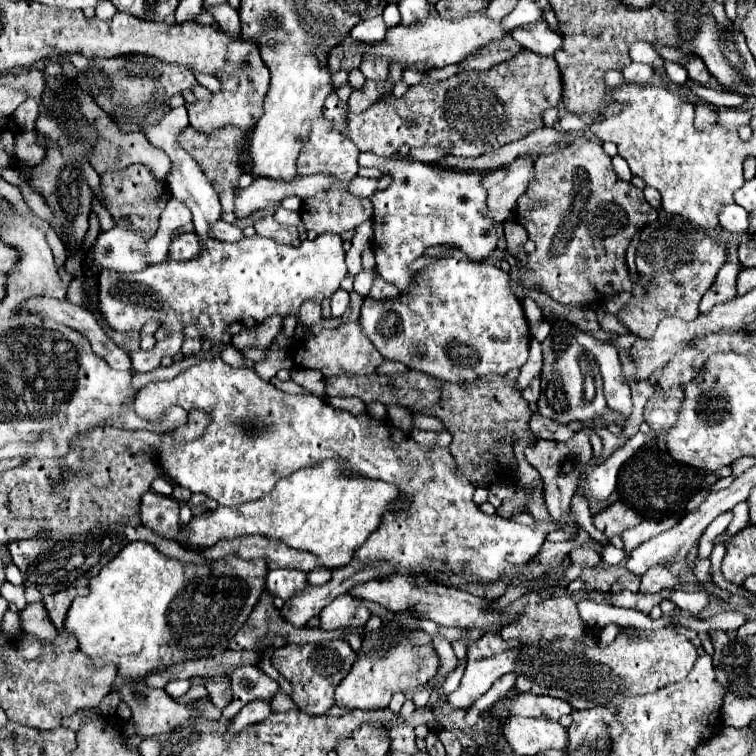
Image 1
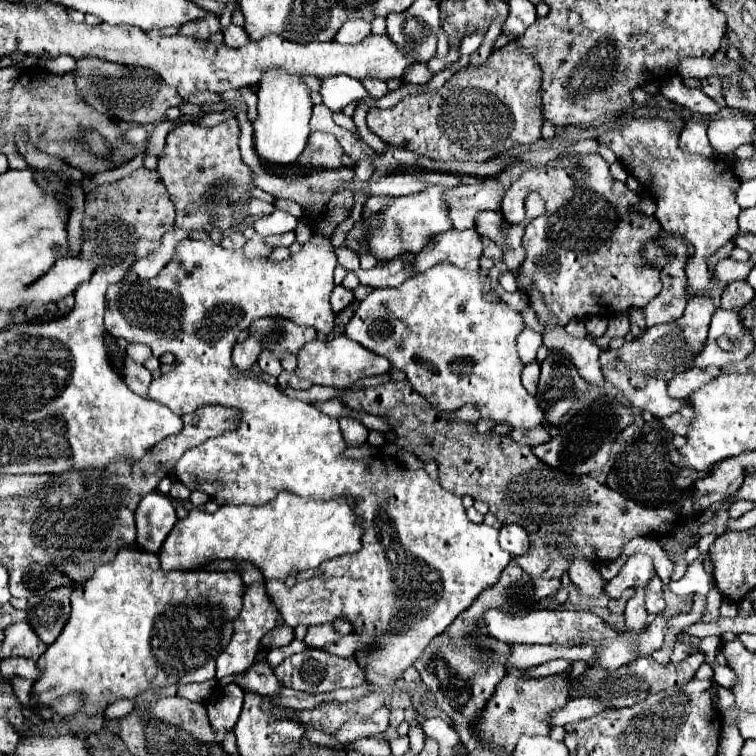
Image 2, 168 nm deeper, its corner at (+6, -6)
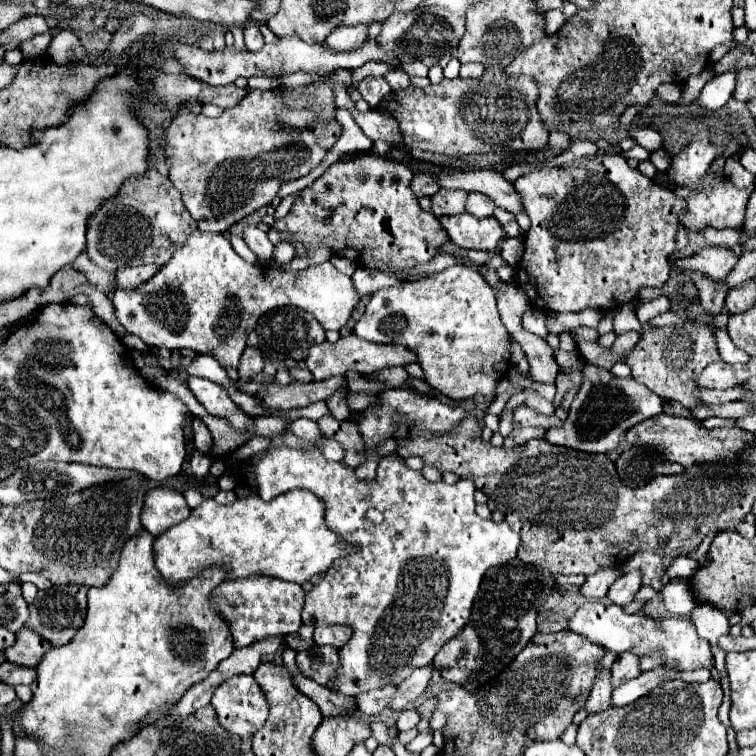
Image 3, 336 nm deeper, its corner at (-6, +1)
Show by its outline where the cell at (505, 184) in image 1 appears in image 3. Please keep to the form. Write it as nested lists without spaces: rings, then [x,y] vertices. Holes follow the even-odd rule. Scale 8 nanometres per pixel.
[[[440,189],[436,195],[432,195],[432,213],[436,217],[460,215],[466,211],[466,197],[468,197],[468,191]]]

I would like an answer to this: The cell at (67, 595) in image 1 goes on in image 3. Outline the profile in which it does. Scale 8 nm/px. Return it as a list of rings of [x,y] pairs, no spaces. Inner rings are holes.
[[[54,585],[48,591],[38,591],[34,603],[30,603],[30,617],[26,621],[26,627],[40,633],[44,639],[48,639],[52,645],[66,645],[76,631],[82,627],[86,617],[86,585]]]

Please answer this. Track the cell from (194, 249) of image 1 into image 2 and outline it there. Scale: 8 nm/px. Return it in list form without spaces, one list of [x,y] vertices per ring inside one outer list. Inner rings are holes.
[[[234,116],[212,128],[204,128],[192,122],[178,124],[168,134],[166,148],[164,154],[158,158],[156,172],[160,174],[176,206],[176,226],[172,232],[164,234],[162,246],[154,254],[138,260],[132,266],[132,270],[126,274],[124,280],[136,282],[154,278],[170,262],[176,244],[188,238],[194,230],[212,232],[214,228],[218,228],[226,232],[238,224],[234,218],[234,210],[230,210],[230,206],[238,204],[240,200],[242,204],[248,204],[248,200],[252,198],[250,188],[254,186],[252,170],[240,158],[238,138],[240,138],[240,124]]]

